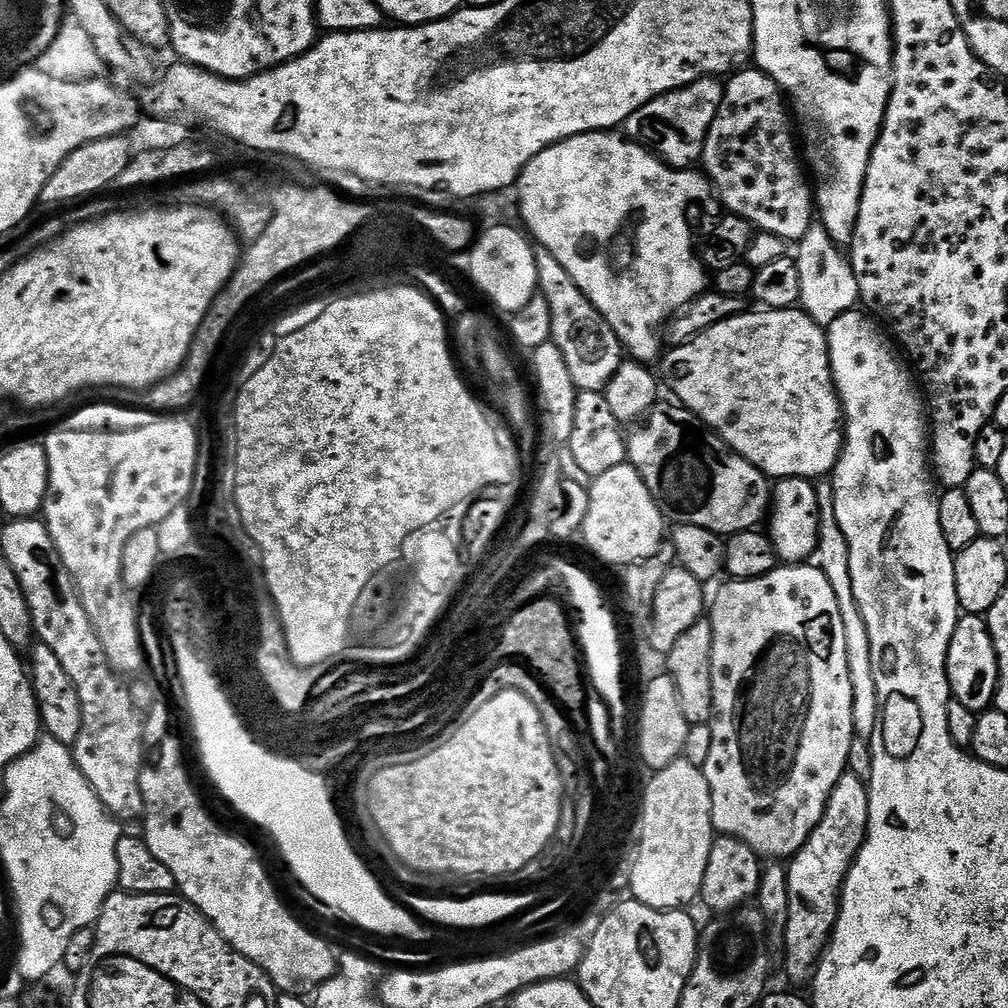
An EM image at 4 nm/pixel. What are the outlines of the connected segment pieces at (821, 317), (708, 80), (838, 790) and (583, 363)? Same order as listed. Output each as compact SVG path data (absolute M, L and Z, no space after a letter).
M809 234L799 241L800 303L799 307L815 324L827 326L842 314L853 311L860 304L858 282L847 259L836 256L837 249L827 239Z
M704 76L701 80L695 80L678 90L667 92L650 102L646 102L646 106L642 106L637 112L630 114L630 118L624 121L622 125L623 135L627 136L629 140L633 140L635 144L640 144L653 156L659 156L670 167L691 169L700 159L706 142L706 134L718 114L718 106L723 97L724 84L719 79Z
M852 775L838 778L838 786L834 786L830 794L824 817L787 865L790 910L782 951L784 968L796 984L803 980L805 983L816 971L816 961L828 944L836 915L840 912L840 889L868 834L868 786L861 777L859 780Z
M536 248L536 265L538 266L538 292L546 298L550 314L551 343L562 350L562 359L570 370L570 378L577 390L582 392L603 392L625 359L626 353L614 330L598 314L598 310L578 290L574 278L562 270L558 260L545 248Z

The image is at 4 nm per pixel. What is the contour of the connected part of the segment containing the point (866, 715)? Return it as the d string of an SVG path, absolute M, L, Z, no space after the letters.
M831 483L816 484L818 494L818 546L814 563L834 589L834 598L838 598L838 610L842 614L842 626L846 629L846 656L850 667L851 690L854 691L854 726L856 736L864 740L871 739L879 721L879 704L877 688L874 686L873 667L870 666L870 640L866 634L866 622L862 622L862 610L858 610L858 602L854 602L854 581L850 578L850 546L846 546L846 534L842 534L842 526L838 526L838 514L834 514L834 490Z

